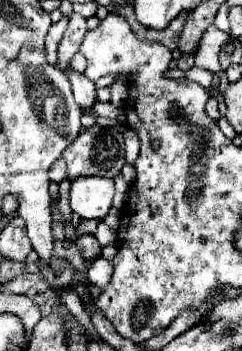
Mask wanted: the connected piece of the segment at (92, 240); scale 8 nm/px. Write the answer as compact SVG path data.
M86 234L86 236L78 238L78 250L80 250L80 254L82 254L84 260L96 258L96 256L100 254L100 248L102 248L102 246L98 244L96 236L92 236L92 234Z

